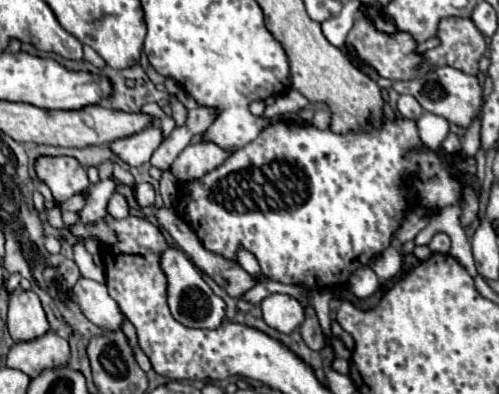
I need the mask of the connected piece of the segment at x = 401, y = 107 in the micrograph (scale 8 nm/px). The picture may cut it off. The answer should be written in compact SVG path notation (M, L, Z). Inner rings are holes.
M400 95L400 99L398 99L398 113L404 115L404 117L418 119L422 115L422 107L412 95Z

